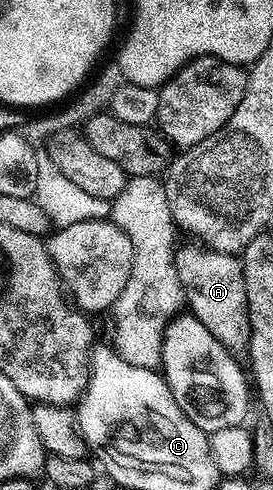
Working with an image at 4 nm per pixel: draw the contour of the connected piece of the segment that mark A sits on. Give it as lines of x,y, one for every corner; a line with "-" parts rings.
195,240
176,245
175,267
177,280
181,280
186,309
201,320
230,354
246,355
249,344
249,316
245,300
245,272
236,255
222,254

